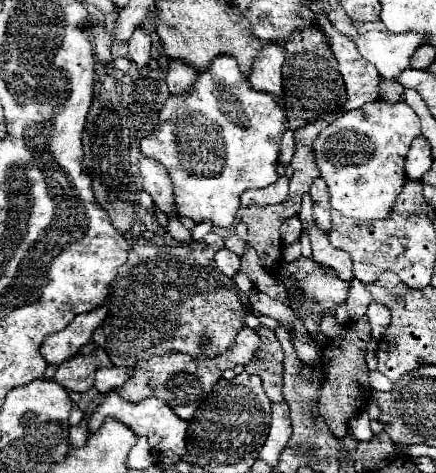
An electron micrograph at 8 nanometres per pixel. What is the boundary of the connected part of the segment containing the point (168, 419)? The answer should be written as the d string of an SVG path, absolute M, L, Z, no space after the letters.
M111 391L103 397L103 401L95 407L95 411L89 417L87 429L89 433L95 433L107 417L113 417L121 423L125 423L133 433L137 435L145 435L149 437L149 445L153 451L163 453L163 451L173 451L177 455L185 453L185 433L187 433L187 421L179 419L179 415L175 415L175 411L171 411L171 407L167 407L167 403L163 403L163 399L155 399L155 397L147 397L139 403L131 403L127 399L123 399L117 391Z

